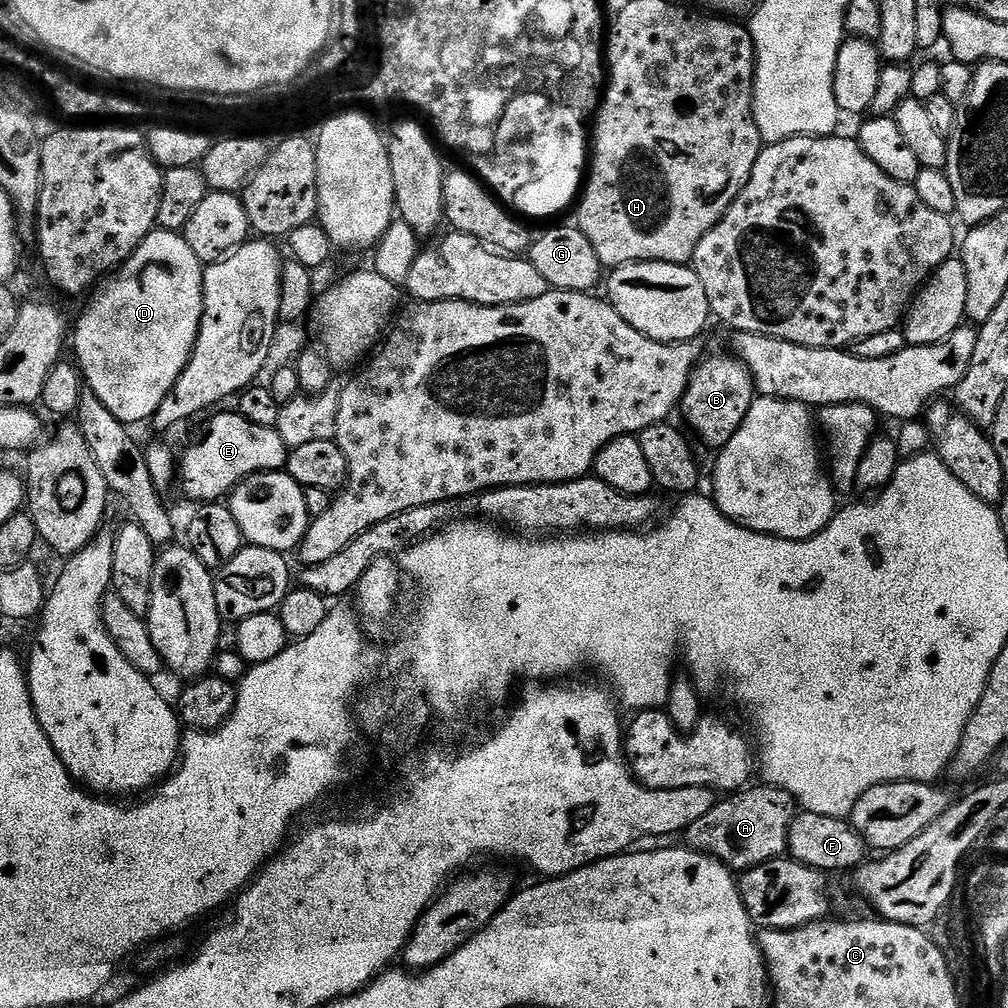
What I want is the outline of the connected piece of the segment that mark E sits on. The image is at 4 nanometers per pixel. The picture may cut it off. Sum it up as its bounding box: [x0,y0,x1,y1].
[178,411,290,502]

